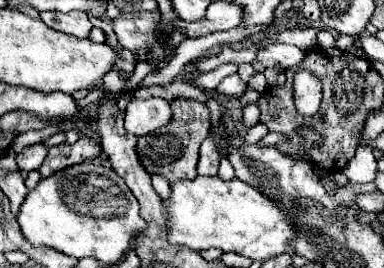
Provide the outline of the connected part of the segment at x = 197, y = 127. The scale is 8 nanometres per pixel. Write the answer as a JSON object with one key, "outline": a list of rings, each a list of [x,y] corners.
{"outline":[[[177,98],[171,102],[173,120],[167,128],[157,130],[155,134],[141,136],[137,144],[137,152],[141,164],[149,174],[161,174],[167,180],[191,180],[197,176],[197,160],[199,160],[199,146],[209,136],[209,110],[203,102],[191,98]]]}

